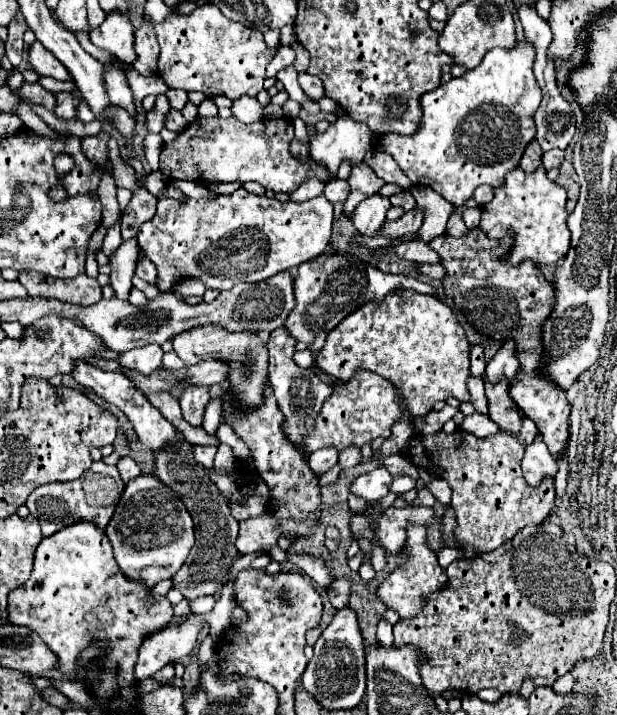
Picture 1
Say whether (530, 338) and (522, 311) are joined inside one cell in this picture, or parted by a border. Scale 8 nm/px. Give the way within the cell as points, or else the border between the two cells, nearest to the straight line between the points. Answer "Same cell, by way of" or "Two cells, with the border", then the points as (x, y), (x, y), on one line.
Same cell, by way of (534, 324)

